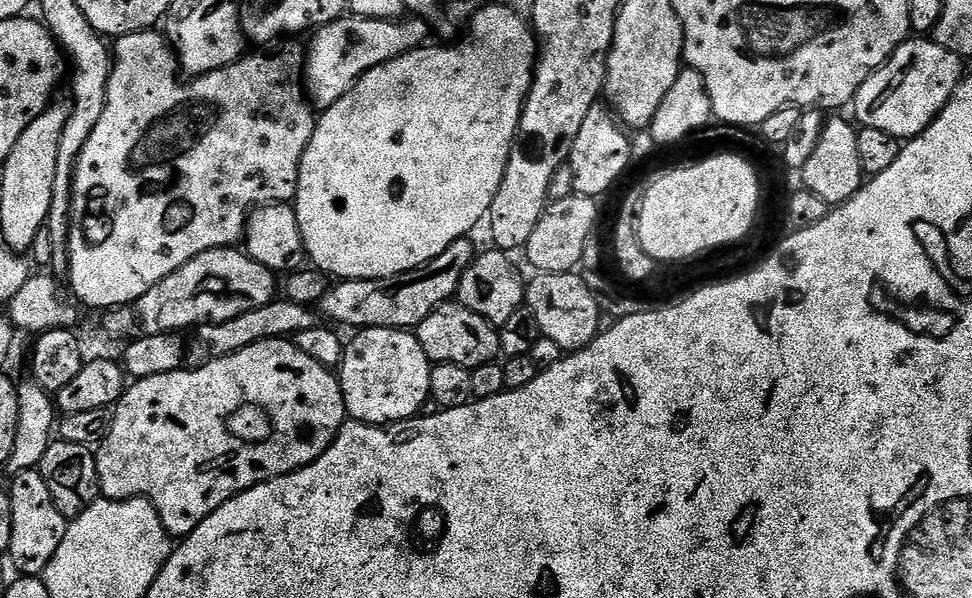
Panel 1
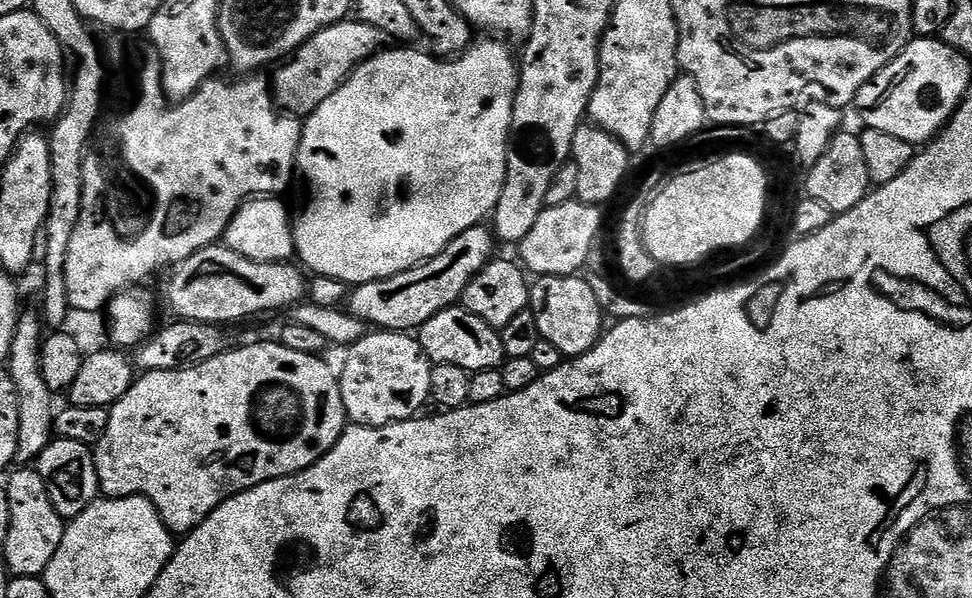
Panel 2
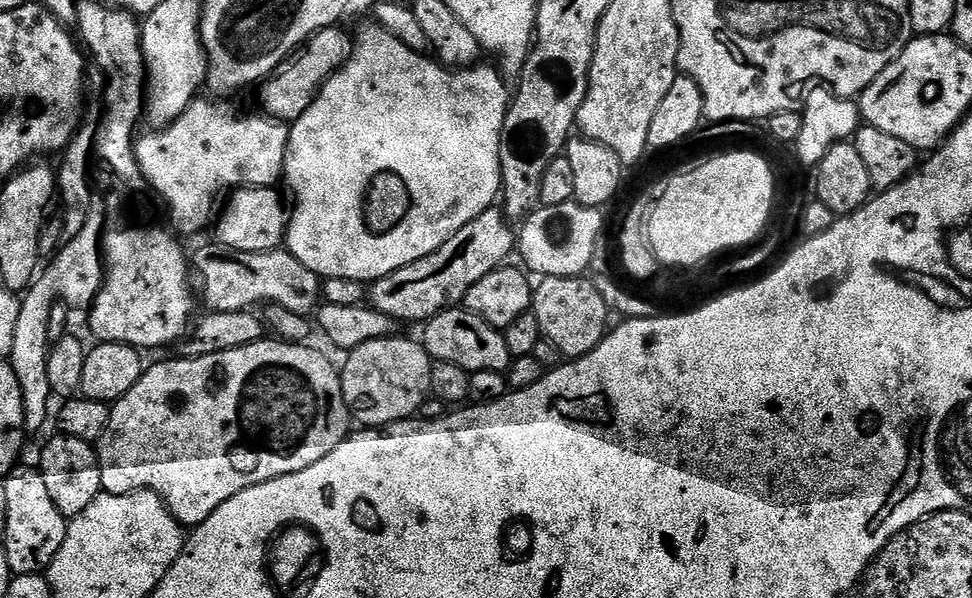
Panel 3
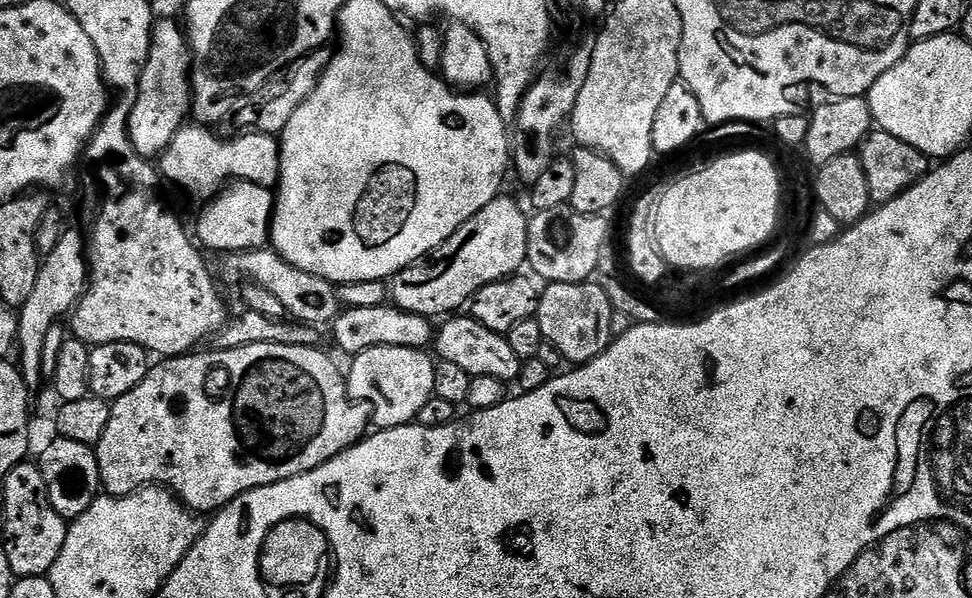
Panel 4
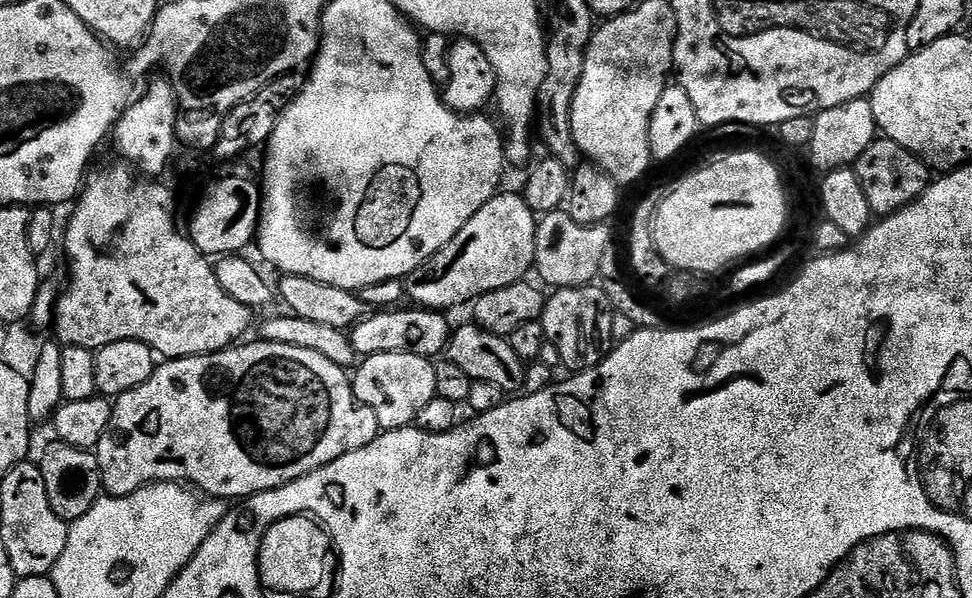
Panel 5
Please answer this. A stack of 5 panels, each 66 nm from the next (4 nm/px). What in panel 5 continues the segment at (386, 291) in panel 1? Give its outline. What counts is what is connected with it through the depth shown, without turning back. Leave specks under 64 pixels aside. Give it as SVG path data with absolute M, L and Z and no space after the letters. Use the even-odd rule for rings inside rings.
M501 191L492 197L454 238L440 252L435 252L426 263L418 270L414 270L409 276L405 276L404 296L413 305L429 310L449 310L455 304L467 305L476 299L477 296L486 294L490 290L502 290L502 286L521 283L529 271L533 271L536 263L536 225L538 223L537 213L530 210L523 195L512 192Z

